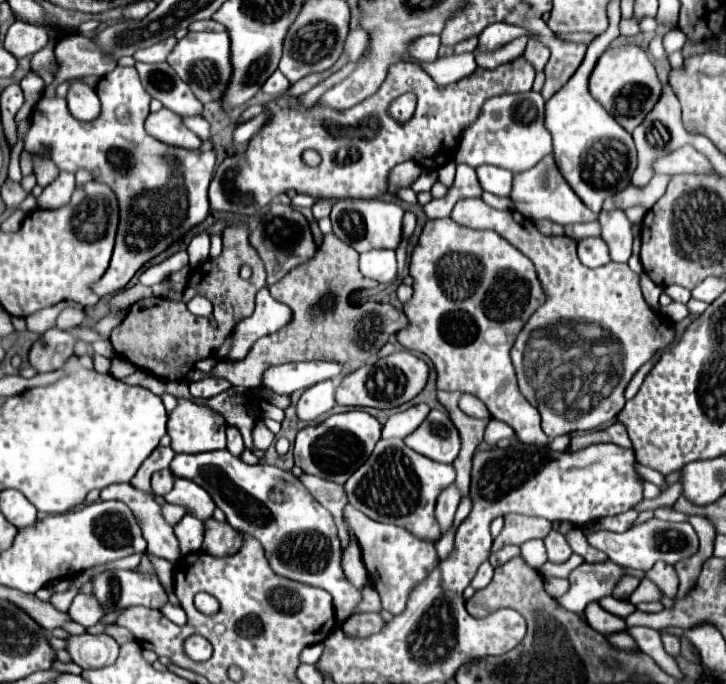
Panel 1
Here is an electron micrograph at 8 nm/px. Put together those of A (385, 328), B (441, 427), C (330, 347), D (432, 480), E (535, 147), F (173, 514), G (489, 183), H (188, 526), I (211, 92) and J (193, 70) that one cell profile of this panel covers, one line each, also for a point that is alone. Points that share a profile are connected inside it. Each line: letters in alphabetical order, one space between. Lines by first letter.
A C
B
D
E
F
G
H
I J

